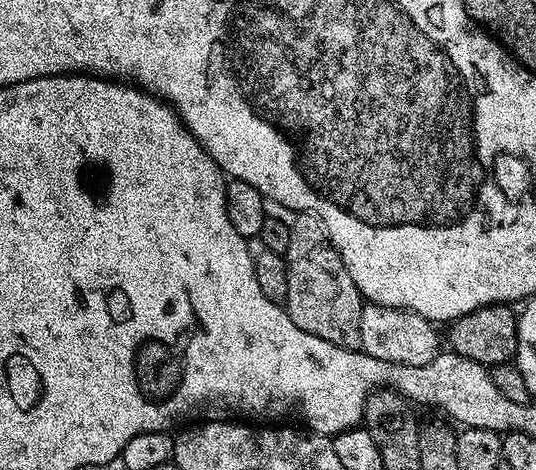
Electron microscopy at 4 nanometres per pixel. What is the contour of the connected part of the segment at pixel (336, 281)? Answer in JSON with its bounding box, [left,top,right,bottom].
[285,211,365,348]

